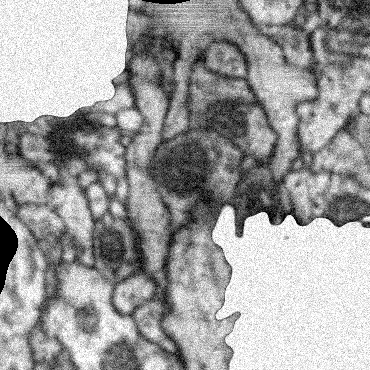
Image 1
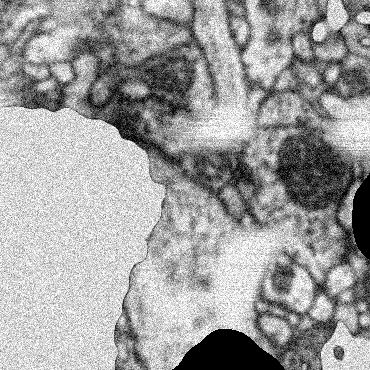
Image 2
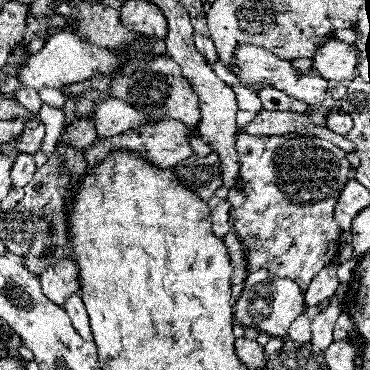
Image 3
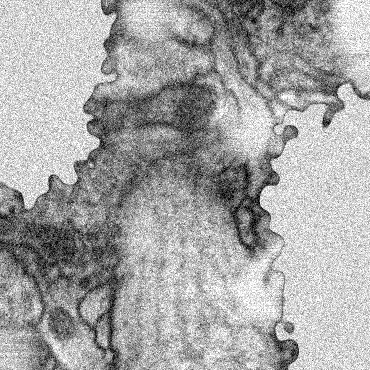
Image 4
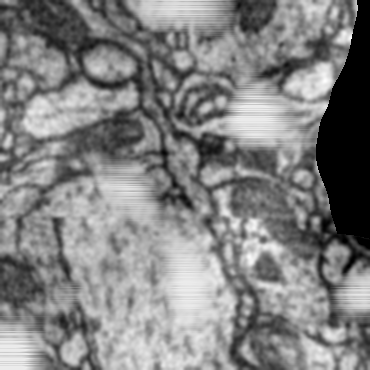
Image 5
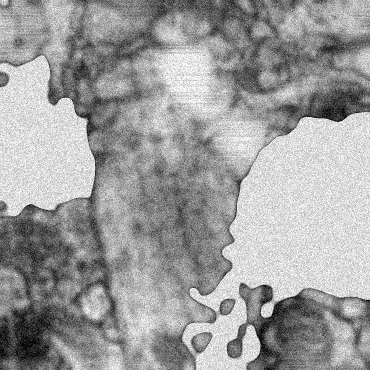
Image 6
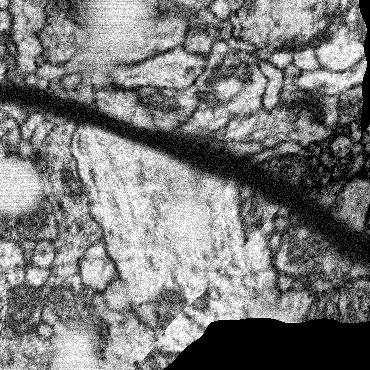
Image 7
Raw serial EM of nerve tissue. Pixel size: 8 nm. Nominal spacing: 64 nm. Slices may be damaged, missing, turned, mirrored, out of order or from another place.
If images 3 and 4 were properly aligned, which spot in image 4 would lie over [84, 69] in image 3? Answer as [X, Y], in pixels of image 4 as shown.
[131, 79]

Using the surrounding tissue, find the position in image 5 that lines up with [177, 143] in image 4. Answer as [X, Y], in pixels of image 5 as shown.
[100, 167]

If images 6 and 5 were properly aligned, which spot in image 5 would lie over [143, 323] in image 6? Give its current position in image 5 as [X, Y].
[115, 368]

